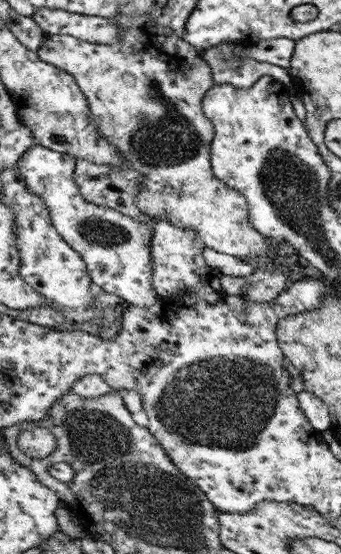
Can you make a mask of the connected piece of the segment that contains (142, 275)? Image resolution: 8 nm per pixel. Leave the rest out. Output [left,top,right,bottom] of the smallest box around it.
[18,146,161,308]

